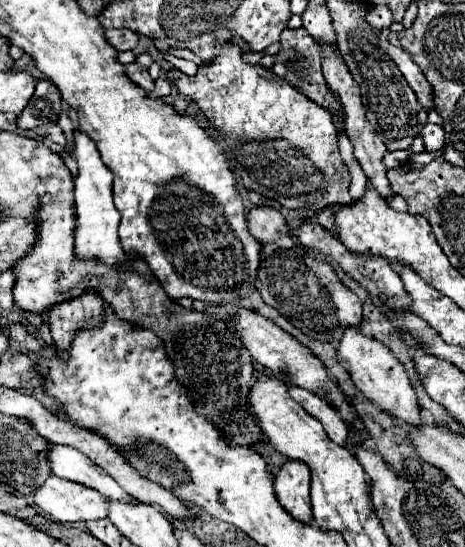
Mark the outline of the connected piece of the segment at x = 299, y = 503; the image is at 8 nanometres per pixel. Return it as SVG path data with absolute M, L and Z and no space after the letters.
M286 460L278 470L276 478L276 498L278 502L302 522L310 522L310 470L300 460Z

